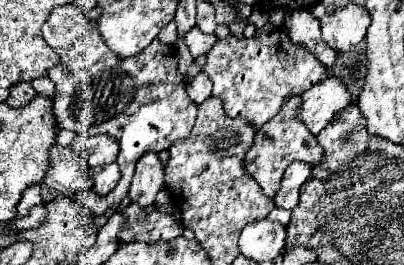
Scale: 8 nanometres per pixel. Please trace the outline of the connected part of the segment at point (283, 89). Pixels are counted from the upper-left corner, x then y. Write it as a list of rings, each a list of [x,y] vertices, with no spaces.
[[[265,25],[251,37],[229,35],[217,41],[207,53],[207,63],[201,67],[213,81],[213,97],[223,101],[223,111],[231,119],[249,119],[257,129],[279,113],[283,99],[291,93],[303,93],[317,81],[327,77],[327,69],[307,49],[293,45],[285,29]]]

